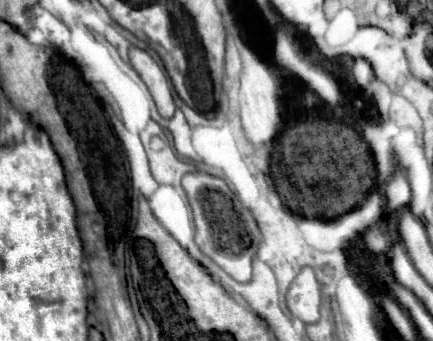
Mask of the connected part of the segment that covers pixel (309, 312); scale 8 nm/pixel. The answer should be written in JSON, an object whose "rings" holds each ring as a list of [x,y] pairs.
{"rings":[[[305,266],[297,278],[291,282],[287,290],[287,308],[293,316],[303,320],[305,324],[313,324],[319,320],[319,304],[321,304],[321,286],[309,266]]]}

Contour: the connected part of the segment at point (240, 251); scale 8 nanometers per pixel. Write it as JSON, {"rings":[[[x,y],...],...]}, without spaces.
{"rings":[[[189,172],[183,176],[181,186],[189,198],[193,218],[195,218],[195,242],[201,252],[211,258],[217,266],[221,266],[231,278],[237,282],[251,280],[251,260],[257,254],[259,246],[259,228],[253,214],[243,208],[239,198],[229,190],[225,180],[205,174],[205,172]]]}

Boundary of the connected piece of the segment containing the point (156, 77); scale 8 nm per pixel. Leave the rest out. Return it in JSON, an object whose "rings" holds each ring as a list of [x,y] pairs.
{"rings":[[[135,46],[129,48],[129,62],[131,62],[133,70],[141,76],[141,80],[147,84],[147,88],[149,88],[149,92],[157,104],[159,114],[163,118],[171,118],[175,112],[175,102],[171,96],[167,76],[161,70],[161,66],[145,50],[135,48]]]}

